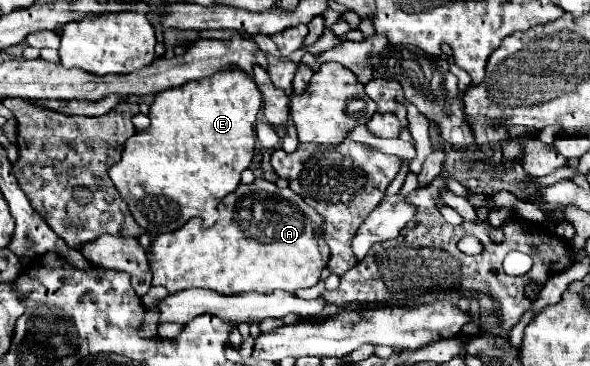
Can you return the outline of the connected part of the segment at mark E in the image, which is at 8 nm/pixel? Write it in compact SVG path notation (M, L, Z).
M237 68L157 94L149 112L149 130L131 136L121 160L109 168L135 222L155 234L173 232L193 216L201 216L205 228L213 226L217 202L239 186L241 172L253 160L253 124L259 106L257 84Z

